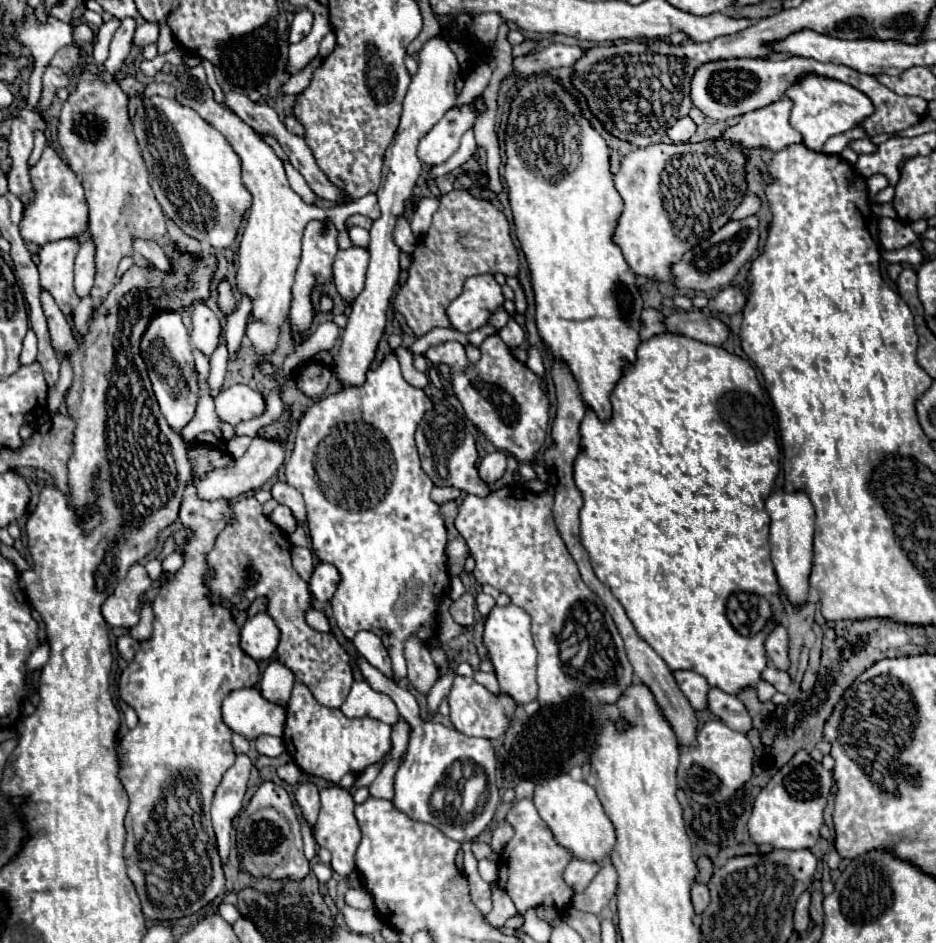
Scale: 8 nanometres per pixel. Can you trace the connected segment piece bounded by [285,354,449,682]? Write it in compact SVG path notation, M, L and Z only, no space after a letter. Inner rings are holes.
M389 354L375 370L367 372L367 380L363 386L355 386L355 388L341 388L339 392L327 396L321 402L315 402L301 418L299 426L297 426L297 434L295 434L295 442L293 442L293 450L289 456L289 462L285 466L285 482L293 488L297 488L307 504L307 514L309 514L309 534L311 534L311 544L313 544L313 552L317 554L317 558L321 562L329 562L333 564L339 574L339 586L337 592L331 600L333 606L333 618L339 626L339 630L347 636L353 638L359 630L371 630L375 632L381 640L383 646L389 652L391 664L393 664L393 680L401 682L407 676L407 662L405 662L405 640L409 636L417 636L417 640L421 640L425 646L429 646L429 642L433 638L437 638L439 632L439 616L437 612L437 600L441 596L447 596L449 592L449 572L447 572L447 554L445 554L445 546L447 546L447 530L443 524L443 518L439 514L439 506L431 500L431 490L433 490L433 482L429 480L429 476L421 470L421 462L417 456L417 448L415 448L415 428L421 422L423 414L427 410L431 410L433 404L427 398L427 394L421 388L413 388L411 384L405 382L405 378L401 376L401 368L399 368L399 360L395 358L395 354Z

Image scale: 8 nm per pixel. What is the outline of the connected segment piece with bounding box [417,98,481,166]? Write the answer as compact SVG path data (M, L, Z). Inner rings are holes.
M481 98L463 108L451 108L441 122L437 122L427 136L421 138L417 156L423 164L439 166L447 162L459 148L461 136L465 130L469 130L475 124L475 118L481 110Z

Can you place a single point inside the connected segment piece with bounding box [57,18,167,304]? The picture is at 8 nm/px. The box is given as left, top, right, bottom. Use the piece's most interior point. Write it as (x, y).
(93, 132)

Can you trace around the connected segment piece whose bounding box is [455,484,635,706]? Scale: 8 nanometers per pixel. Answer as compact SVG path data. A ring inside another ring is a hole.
M513 484L491 492L487 498L471 494L465 496L455 526L459 534L465 538L471 556L475 558L475 570L473 570L475 580L479 584L491 584L499 592L509 594L511 604L525 608L531 616L533 640L539 652L539 668L537 668L539 704L557 706L571 696L583 696L587 700L595 700L599 706L615 704L625 692L625 688L633 684L635 672L633 666L627 662L623 638L613 618L607 614L605 604L599 602L599 596L593 594L581 580L577 564L569 556L565 542L557 532L551 508L553 508L551 494L535 494L529 488Z

